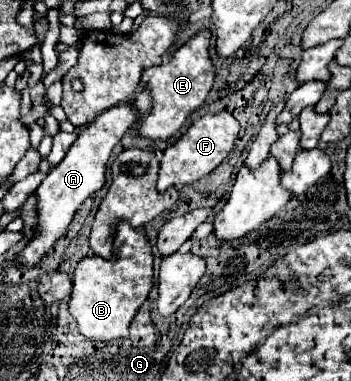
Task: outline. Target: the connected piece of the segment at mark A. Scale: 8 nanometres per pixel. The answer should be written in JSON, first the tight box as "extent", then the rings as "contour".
{"extent":[16,103,142,267],"contour":[[[122,103],[116,105],[114,109],[108,109],[106,113],[100,113],[90,125],[86,125],[74,145],[68,149],[66,157],[46,175],[46,179],[40,183],[36,189],[36,199],[38,199],[38,231],[34,239],[26,245],[22,253],[18,253],[16,261],[20,265],[32,267],[36,265],[46,251],[66,233],[76,209],[84,203],[86,197],[94,195],[102,185],[106,183],[106,161],[110,157],[110,151],[120,143],[124,133],[142,117],[140,111],[132,107],[132,103]]]}

